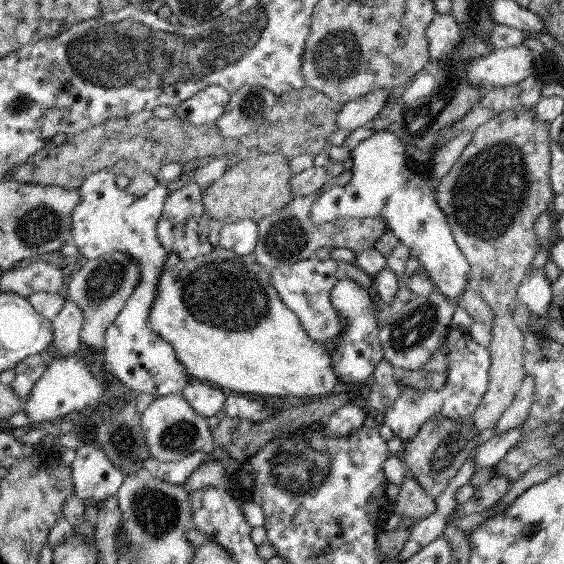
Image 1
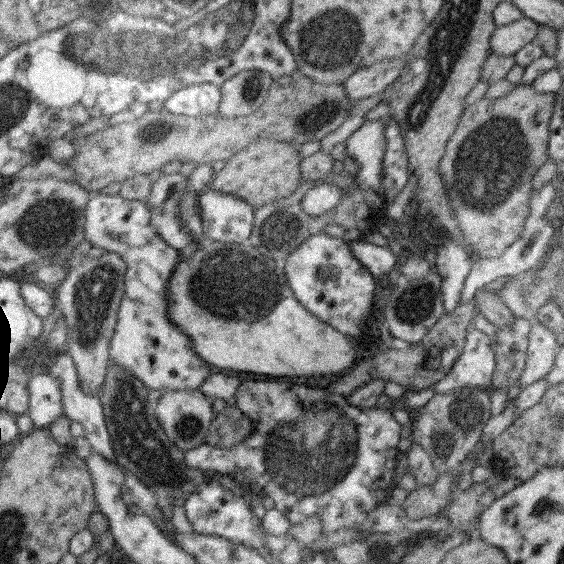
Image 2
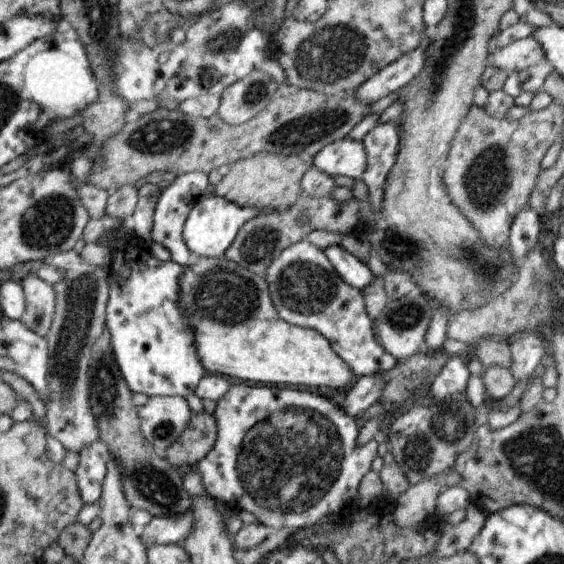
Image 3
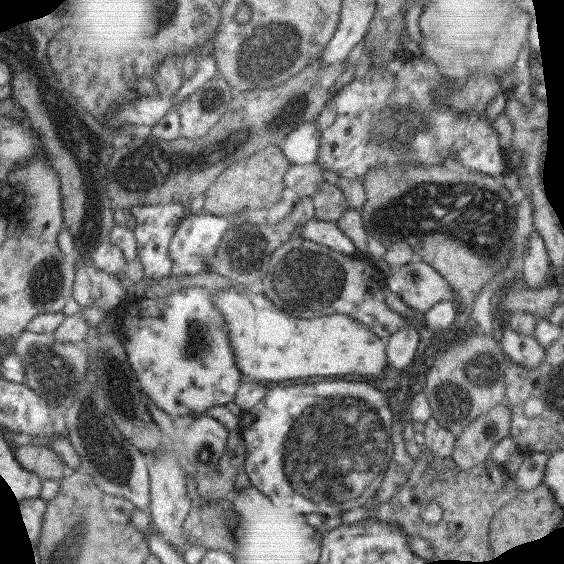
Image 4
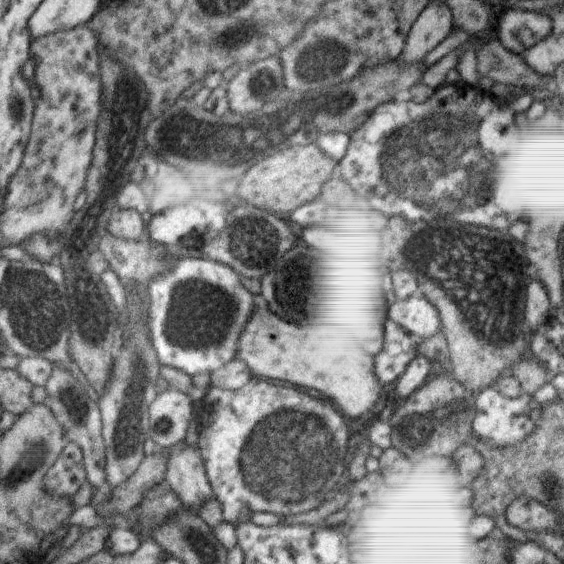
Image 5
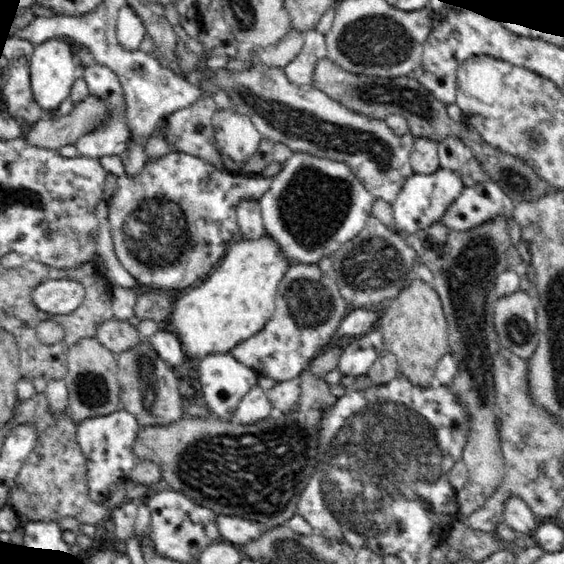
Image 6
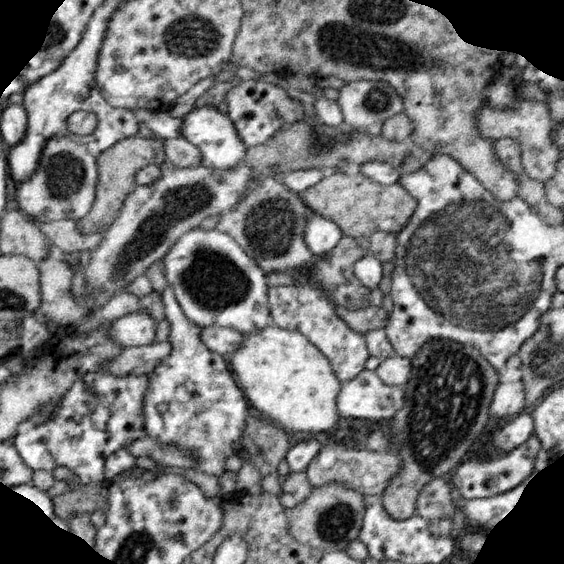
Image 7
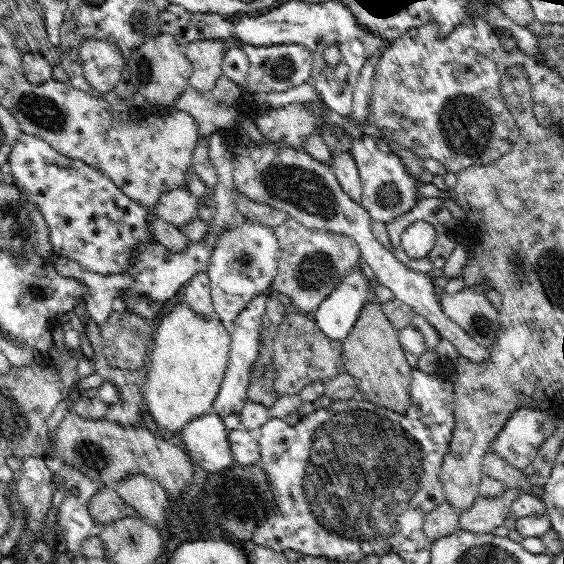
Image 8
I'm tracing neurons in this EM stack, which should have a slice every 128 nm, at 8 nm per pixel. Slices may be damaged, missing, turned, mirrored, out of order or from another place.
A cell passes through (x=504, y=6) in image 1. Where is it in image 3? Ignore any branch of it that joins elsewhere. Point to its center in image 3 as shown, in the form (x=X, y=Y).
(x=561, y=52)

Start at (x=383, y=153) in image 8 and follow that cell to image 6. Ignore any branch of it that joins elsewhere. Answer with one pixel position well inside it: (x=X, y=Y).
(x=422, y=200)

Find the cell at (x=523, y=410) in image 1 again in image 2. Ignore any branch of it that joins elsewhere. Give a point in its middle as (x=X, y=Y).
(x=543, y=344)

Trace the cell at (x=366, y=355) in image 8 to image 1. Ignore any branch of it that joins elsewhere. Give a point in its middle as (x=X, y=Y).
(x=255, y=188)

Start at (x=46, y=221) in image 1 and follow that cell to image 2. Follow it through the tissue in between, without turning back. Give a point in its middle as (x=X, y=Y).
(x=26, y=220)

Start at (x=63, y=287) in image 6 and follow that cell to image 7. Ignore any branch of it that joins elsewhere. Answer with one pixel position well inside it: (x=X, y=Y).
(x=231, y=555)

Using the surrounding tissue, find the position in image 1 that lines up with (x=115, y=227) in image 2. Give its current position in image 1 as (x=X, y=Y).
(x=116, y=232)

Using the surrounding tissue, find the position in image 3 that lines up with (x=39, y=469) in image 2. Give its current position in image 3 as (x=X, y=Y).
(x=16, y=468)

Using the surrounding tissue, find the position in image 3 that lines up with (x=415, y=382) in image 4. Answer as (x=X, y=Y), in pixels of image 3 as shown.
(x=385, y=413)

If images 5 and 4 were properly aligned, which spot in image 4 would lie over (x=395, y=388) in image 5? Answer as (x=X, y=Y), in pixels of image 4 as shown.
(x=419, y=355)

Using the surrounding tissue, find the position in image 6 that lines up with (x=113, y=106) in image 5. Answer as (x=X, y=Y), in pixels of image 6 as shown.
(x=543, y=180)

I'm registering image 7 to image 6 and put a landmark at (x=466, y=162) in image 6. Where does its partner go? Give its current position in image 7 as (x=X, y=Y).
(x=196, y=114)

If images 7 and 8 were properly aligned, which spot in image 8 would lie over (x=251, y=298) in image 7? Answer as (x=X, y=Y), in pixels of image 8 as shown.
(x=244, y=286)

